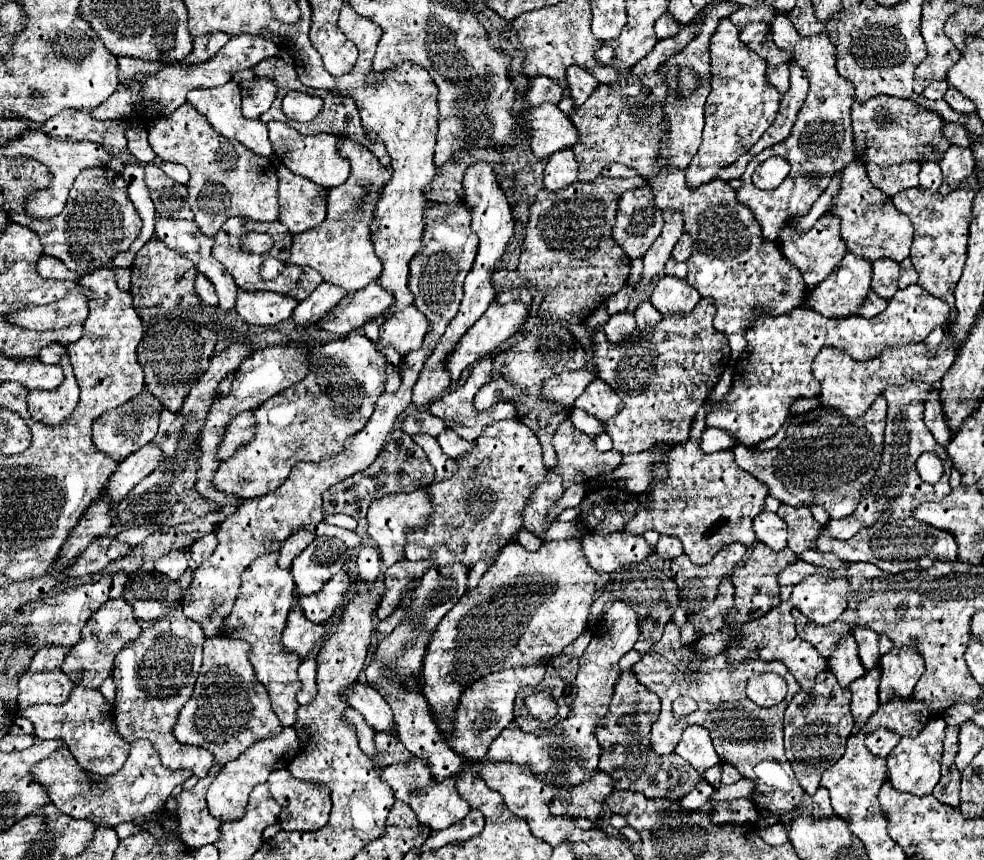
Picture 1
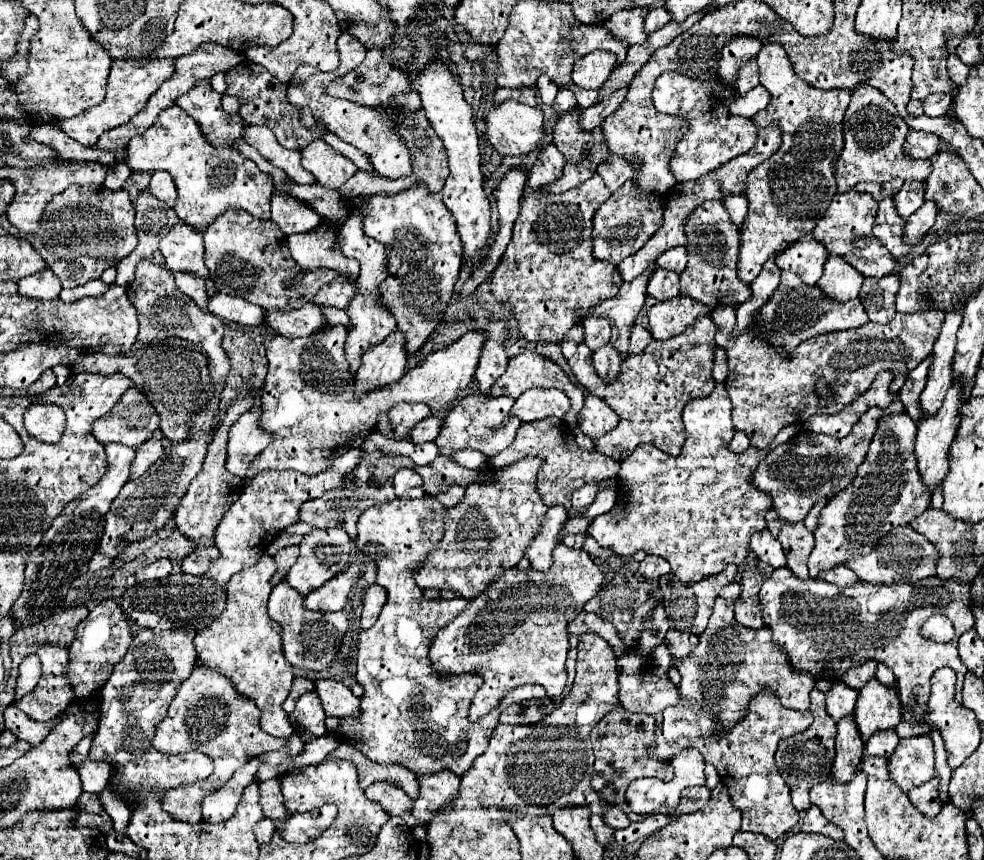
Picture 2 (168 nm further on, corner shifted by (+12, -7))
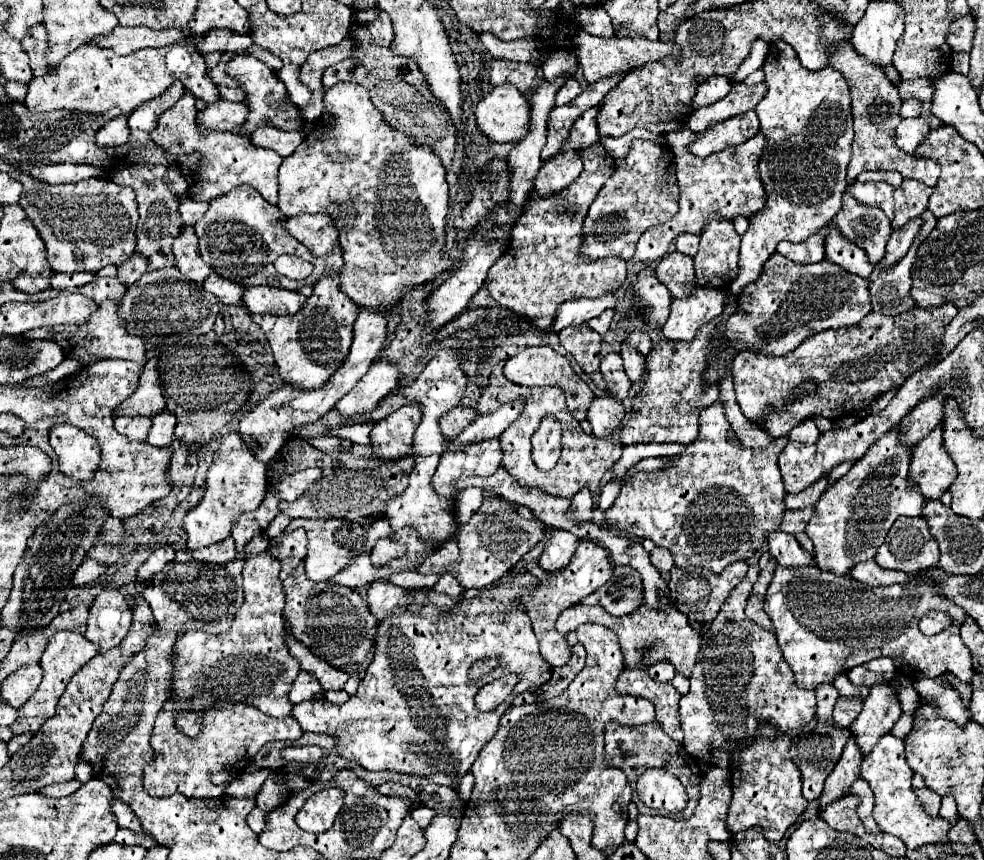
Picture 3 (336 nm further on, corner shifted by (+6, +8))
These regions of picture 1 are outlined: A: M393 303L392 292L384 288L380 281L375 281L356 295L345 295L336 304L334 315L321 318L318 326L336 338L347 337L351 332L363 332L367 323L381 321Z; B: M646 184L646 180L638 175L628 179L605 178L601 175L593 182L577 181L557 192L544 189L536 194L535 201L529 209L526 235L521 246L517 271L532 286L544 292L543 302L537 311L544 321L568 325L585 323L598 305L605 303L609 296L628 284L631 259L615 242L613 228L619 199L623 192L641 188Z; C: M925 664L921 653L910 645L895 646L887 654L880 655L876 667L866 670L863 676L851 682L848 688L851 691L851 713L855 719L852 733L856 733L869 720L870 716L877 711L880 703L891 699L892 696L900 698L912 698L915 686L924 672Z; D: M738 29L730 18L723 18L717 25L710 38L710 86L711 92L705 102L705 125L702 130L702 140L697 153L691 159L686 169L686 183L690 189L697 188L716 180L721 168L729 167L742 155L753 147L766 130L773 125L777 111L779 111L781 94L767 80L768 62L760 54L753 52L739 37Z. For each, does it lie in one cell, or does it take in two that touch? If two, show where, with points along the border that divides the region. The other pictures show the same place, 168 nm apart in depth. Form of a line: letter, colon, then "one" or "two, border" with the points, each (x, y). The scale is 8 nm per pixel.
A: one
B: one
C: two, border (879, 664), (880, 679), (877, 694), (880, 702)
D: one

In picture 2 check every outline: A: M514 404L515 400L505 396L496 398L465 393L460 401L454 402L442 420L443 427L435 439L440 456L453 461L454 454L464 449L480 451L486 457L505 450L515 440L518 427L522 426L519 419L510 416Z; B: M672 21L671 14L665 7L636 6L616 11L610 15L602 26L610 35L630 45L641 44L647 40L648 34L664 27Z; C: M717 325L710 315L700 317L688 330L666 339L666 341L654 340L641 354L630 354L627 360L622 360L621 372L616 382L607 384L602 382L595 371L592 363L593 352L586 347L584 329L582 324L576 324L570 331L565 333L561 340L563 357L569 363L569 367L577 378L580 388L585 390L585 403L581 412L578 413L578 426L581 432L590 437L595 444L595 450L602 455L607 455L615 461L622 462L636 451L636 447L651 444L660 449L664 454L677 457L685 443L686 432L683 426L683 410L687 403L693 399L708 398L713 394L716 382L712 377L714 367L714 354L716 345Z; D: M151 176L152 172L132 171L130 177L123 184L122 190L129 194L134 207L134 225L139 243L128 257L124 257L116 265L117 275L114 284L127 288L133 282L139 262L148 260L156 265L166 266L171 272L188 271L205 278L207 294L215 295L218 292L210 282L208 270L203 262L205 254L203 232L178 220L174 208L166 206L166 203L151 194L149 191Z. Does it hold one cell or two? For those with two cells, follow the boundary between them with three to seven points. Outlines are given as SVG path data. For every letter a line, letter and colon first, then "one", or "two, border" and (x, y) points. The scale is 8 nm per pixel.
A: one
B: two, border (650, 9), (643, 21), (643, 30), (647, 34)
C: two, border (585, 394), (590, 393), (600, 398), (619, 419), (611, 430), (602, 434), (594, 441)
D: two, border (178, 220), (159, 244), (159, 250), (166, 265)

